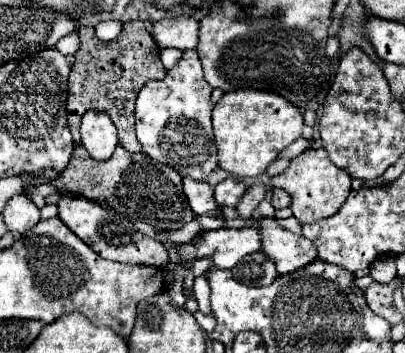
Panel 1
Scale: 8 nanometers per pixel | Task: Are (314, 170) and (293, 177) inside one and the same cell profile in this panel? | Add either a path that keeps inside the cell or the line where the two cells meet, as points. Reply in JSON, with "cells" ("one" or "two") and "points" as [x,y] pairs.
{"cells":"one","points":[[304,179]]}

